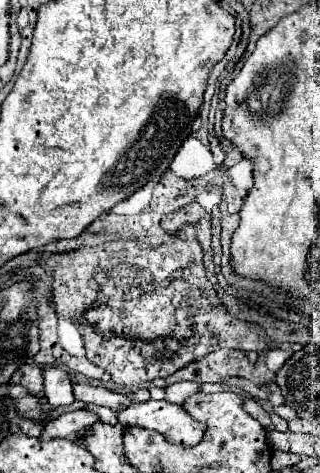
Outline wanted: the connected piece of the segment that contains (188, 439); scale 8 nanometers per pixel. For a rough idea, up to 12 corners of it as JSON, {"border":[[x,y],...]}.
{"border":[[154,399],[118,413],[122,425],[196,445],[206,425],[182,405]]}

